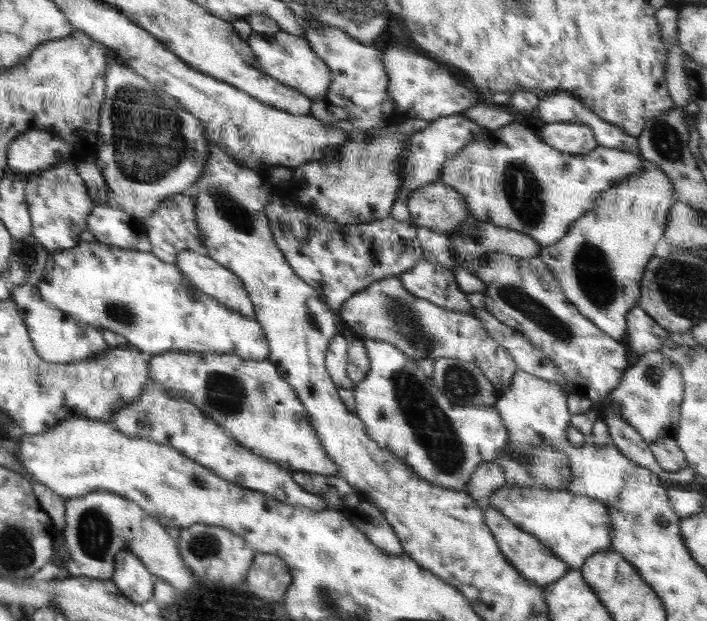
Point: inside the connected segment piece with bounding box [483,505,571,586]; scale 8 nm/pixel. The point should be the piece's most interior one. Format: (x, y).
(532, 558)

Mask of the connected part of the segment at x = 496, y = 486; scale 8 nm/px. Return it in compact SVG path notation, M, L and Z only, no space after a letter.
M498 459L480 464L479 468L470 475L465 494L472 499L482 501L504 487L506 480L504 472L499 468Z

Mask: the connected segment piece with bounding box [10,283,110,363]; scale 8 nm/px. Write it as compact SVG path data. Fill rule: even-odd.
M23 284L10 291L10 296L15 300L16 308L23 313L27 323L28 332L35 343L35 351L49 363L75 363L76 361L94 359L104 355L110 346L102 336L103 331L88 324L84 324L67 313L45 301L39 288L34 284Z

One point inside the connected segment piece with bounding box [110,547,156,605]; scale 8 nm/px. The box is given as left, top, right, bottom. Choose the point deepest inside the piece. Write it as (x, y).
(132, 577)

